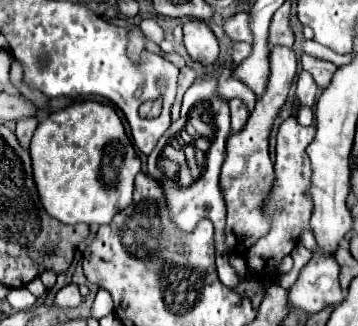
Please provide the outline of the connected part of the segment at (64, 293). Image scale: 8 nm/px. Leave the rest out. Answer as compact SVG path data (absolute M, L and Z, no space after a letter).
M68 284L58 290L56 298L54 298L54 306L62 308L62 310L70 310L76 308L83 301L83 297L79 293L79 288L76 284Z

